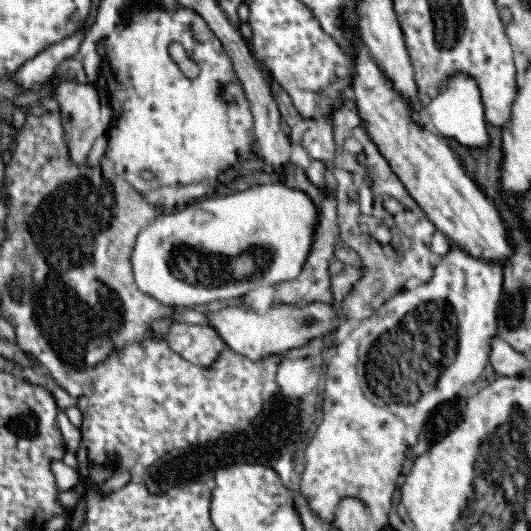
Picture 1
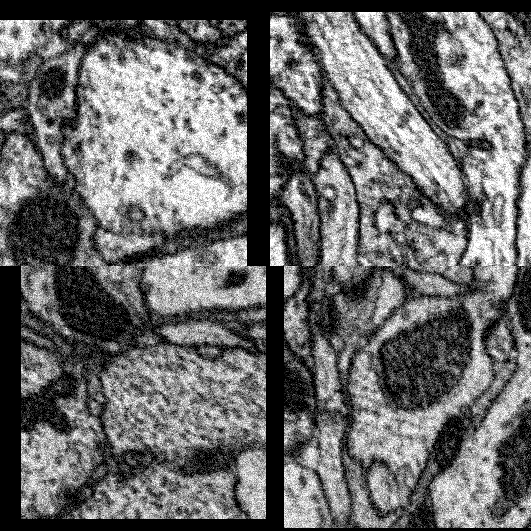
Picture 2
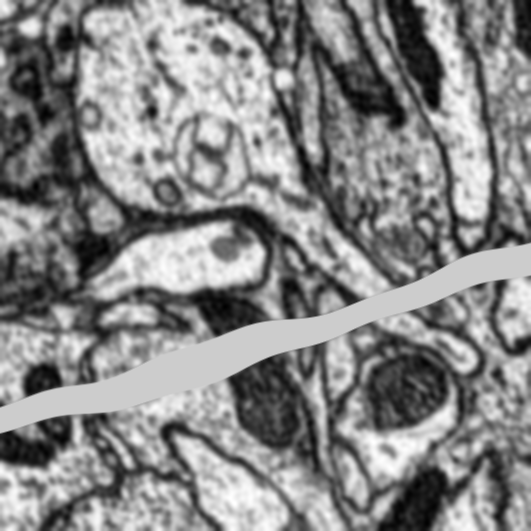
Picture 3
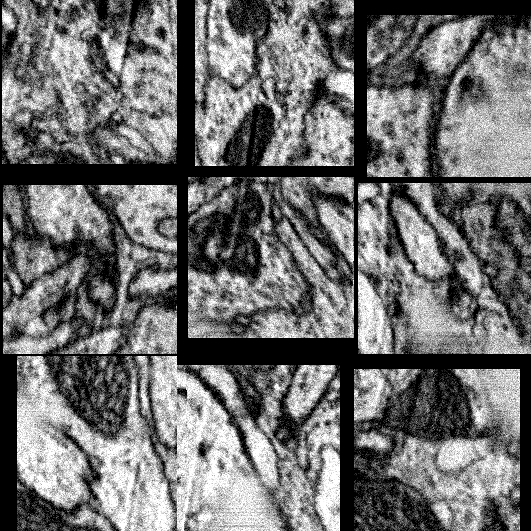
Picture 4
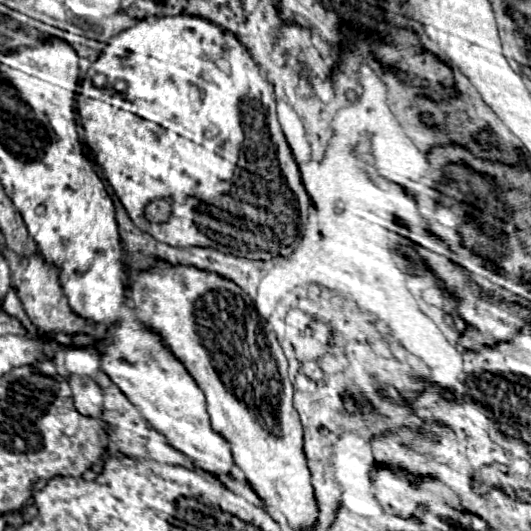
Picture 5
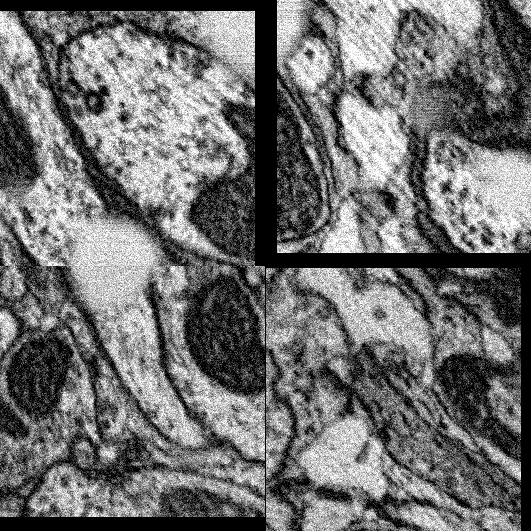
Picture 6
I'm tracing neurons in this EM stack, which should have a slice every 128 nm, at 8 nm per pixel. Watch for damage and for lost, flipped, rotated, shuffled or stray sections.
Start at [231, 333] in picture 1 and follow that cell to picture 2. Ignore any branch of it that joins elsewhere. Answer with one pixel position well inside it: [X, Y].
[193, 332]

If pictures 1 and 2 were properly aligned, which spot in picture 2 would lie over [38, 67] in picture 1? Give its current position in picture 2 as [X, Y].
[21, 76]

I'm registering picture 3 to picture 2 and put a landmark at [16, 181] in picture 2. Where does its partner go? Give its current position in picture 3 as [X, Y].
[30, 150]

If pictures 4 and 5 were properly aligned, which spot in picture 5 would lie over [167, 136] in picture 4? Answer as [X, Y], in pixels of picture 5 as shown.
[514, 342]

